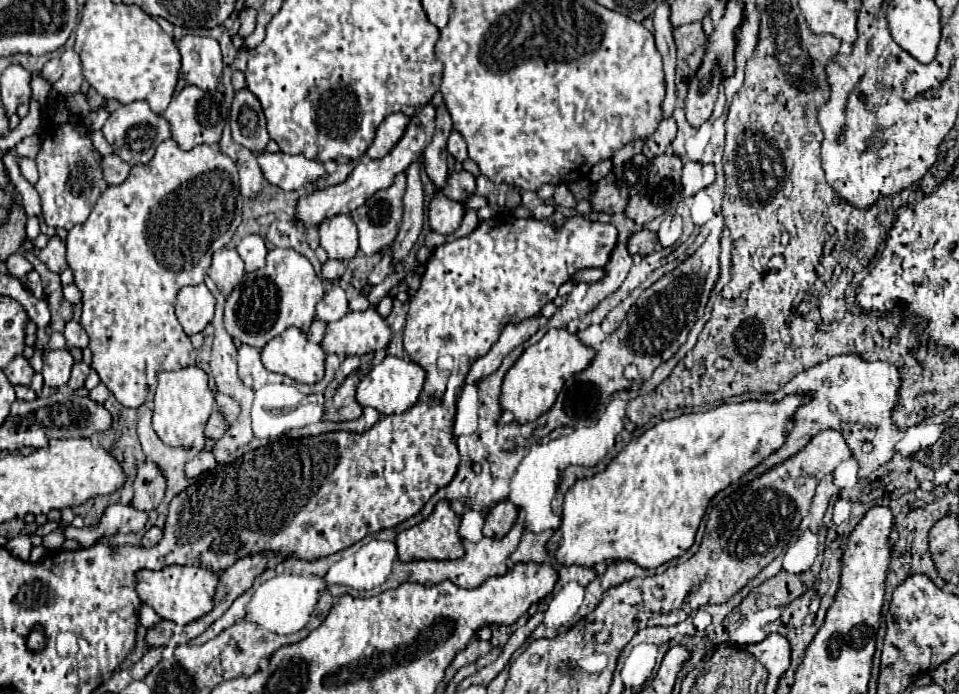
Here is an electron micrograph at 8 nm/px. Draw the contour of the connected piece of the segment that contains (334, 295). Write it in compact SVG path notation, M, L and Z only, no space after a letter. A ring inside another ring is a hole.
M334 285L324 299L316 305L316 315L318 319L330 323L330 321L338 321L348 313L348 299L344 295L344 289L340 285Z

